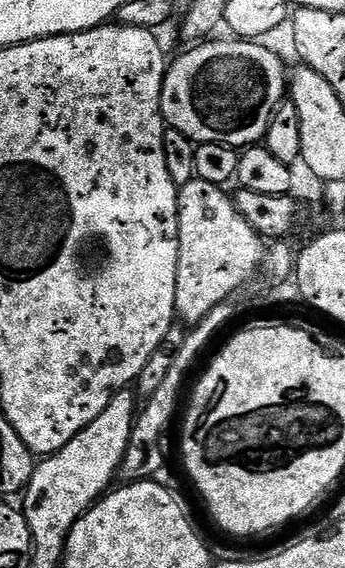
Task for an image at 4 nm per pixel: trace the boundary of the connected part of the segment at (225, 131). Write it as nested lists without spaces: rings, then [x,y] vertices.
[[[213,38],[189,47],[176,61],[167,65],[164,85],[160,95],[160,113],[168,128],[178,130],[197,145],[224,144],[228,148],[243,150],[256,146],[268,135],[272,117],[276,115],[286,96],[286,72],[276,52],[267,48],[267,43],[253,42],[243,38]]]

